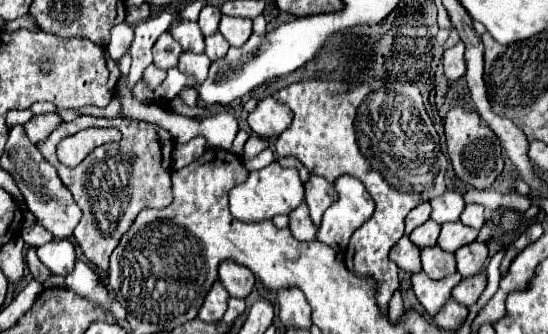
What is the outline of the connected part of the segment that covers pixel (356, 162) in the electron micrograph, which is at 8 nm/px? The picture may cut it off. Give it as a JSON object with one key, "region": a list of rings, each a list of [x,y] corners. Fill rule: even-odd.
{"region":[[[372,78],[364,82],[356,82],[356,84],[304,80],[304,82],[296,82],[284,90],[274,92],[274,96],[280,102],[288,104],[294,112],[292,124],[276,140],[276,154],[298,158],[310,170],[310,174],[322,176],[330,184],[336,182],[336,178],[344,174],[356,176],[358,180],[362,180],[362,184],[374,198],[376,212],[370,216],[370,220],[362,228],[358,228],[352,234],[350,244],[344,252],[344,264],[352,274],[370,276],[376,280],[376,304],[380,306],[380,310],[386,312],[392,294],[400,286],[398,266],[390,262],[388,252],[404,234],[404,218],[414,206],[430,198],[436,198],[444,194],[446,190],[444,174],[448,168],[448,160],[440,150],[440,140],[438,140],[432,120],[428,118],[424,110],[420,90],[408,82],[384,82],[384,80],[372,80]]]}

